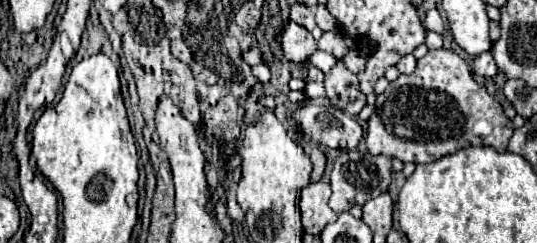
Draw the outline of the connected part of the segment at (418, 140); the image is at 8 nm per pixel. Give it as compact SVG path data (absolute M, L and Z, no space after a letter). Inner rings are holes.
M435 49L417 61L413 73L399 75L377 97L365 143L371 155L397 157L403 163L433 163L469 145L487 145L505 153L511 135L511 119L505 117L501 105L487 89L473 79L467 63L451 49ZM479 119L489 121L493 127L485 137L473 133L473 125Z

